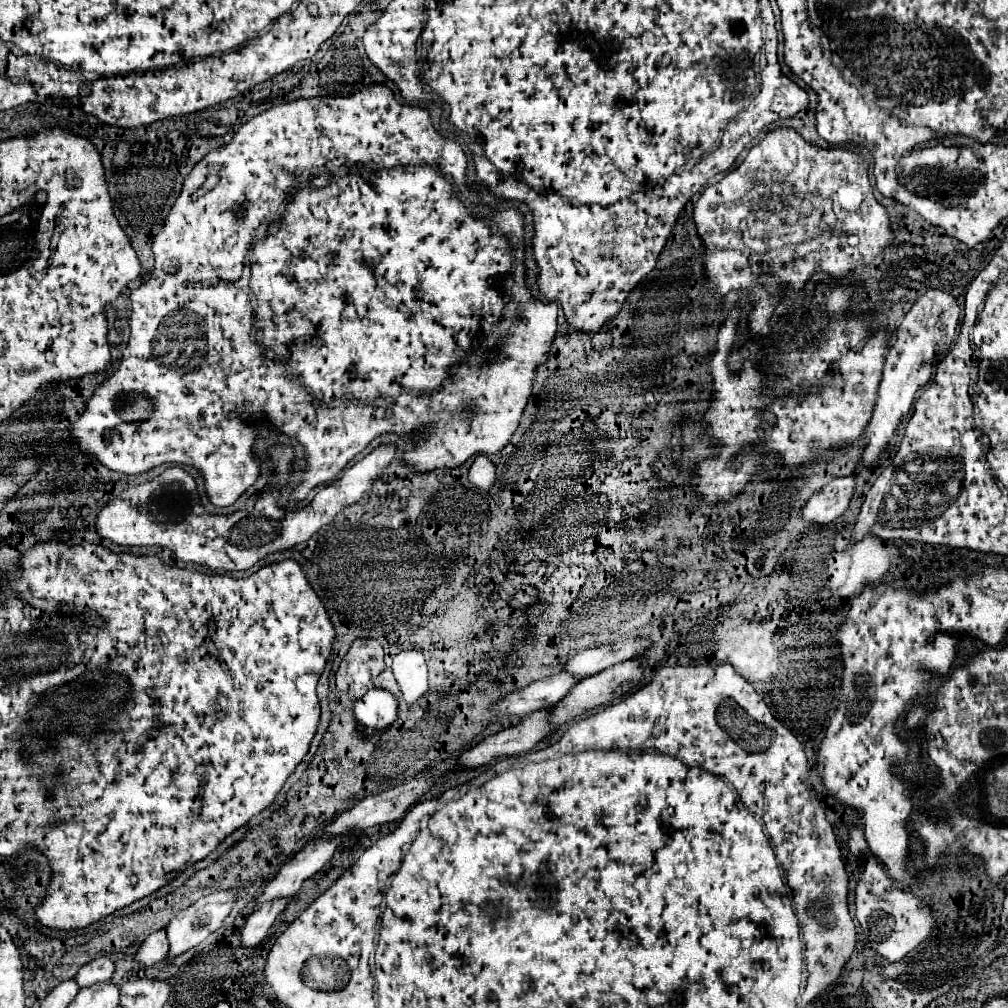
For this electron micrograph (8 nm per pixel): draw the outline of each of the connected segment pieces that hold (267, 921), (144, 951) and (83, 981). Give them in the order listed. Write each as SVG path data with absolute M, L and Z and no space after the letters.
M283 899L283 901L273 901L273 903L267 903L267 905L261 905L259 909L255 909L255 911L247 917L245 927L241 929L241 945L243 945L245 949L257 947L257 945L265 939L269 927L271 927L273 921L277 919L277 915L285 909L285 905L287 905L287 899Z
M161 931L151 933L139 947L139 951L135 953L135 961L141 965L141 969L155 965L157 961L161 961L167 955L167 937Z
M101 957L101 959L95 959L87 965L83 965L77 975L75 975L75 981L77 985L83 989L83 987L93 987L93 985L101 985L101 983L109 983L111 977L113 977L113 971L115 971L115 965L111 959L107 957Z

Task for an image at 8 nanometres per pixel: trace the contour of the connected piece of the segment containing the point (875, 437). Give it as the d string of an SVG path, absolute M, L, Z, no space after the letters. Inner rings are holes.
M929 289L925 295L921 295L911 311L903 317L901 325L897 327L897 341L887 353L887 363L883 367L883 381L879 385L879 399L873 411L873 417L867 425L867 447L863 449L863 455L859 459L861 467L871 467L883 449L889 445L891 437L895 435L899 423L903 417L907 417L915 395L919 389L923 389L933 375L933 365L937 359L943 359L945 353L951 349L951 343L955 339L955 329L959 321L961 309L953 295Z

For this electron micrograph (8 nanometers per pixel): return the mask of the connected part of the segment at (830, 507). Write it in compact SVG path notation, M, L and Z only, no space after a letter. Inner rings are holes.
M853 475L833 479L807 499L807 503L801 507L801 519L817 525L833 523L845 513L849 499L853 495L853 487L855 487Z

